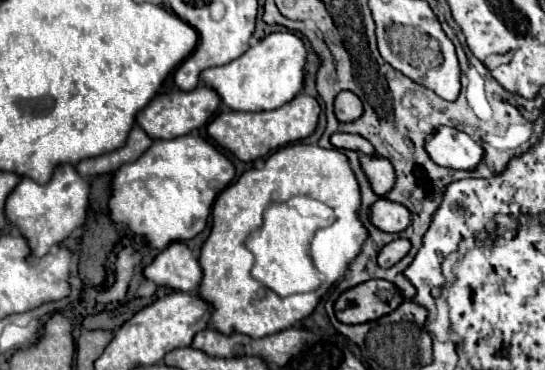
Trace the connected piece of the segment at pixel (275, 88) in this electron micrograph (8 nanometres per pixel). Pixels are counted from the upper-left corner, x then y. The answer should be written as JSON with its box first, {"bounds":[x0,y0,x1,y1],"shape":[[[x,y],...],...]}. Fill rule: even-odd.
{"bounds":[200,31,308,111],"shape":[[[278,31],[258,41],[238,59],[202,71],[200,77],[206,85],[218,89],[222,101],[234,111],[270,111],[282,107],[286,101],[292,101],[304,87],[306,57],[308,51],[298,35],[292,31]]]}

